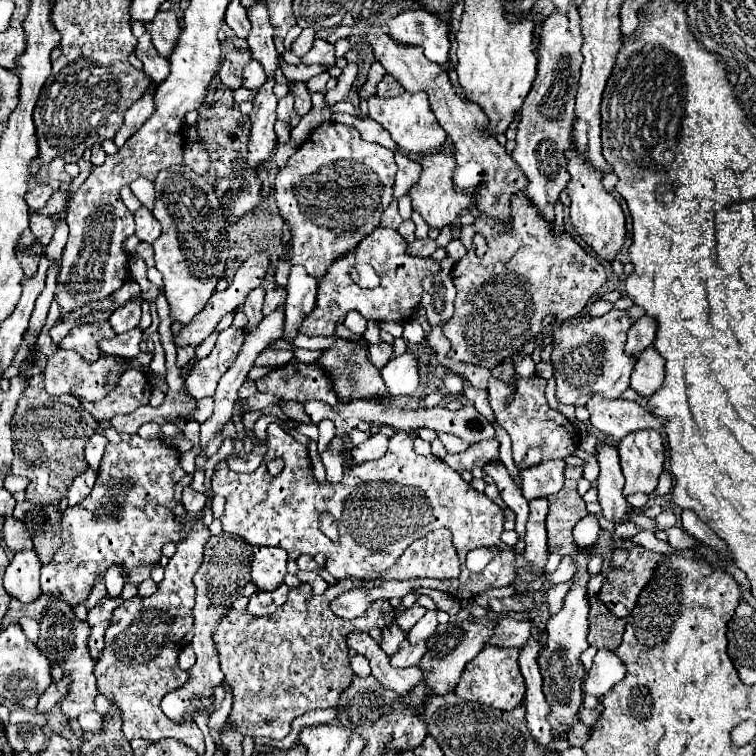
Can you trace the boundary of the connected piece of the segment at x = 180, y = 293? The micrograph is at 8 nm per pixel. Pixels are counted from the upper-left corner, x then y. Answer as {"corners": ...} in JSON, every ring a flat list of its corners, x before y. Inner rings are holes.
{"corners":[[183,165,183,169,163,169,155,181,155,191,157,201,153,215,163,227,163,235,153,243,155,267,163,275,163,295,171,307,171,319,187,325,209,301,219,277,223,277,227,269,227,221,223,219,223,211,219,211,219,199,215,197,209,177,193,173,187,165]]}

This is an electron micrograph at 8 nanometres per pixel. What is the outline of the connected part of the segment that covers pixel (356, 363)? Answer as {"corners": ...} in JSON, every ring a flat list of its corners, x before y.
{"corners":[[337,339,335,345,319,357,319,363,329,371,331,381,335,381,335,391,339,399,367,399,367,395,385,395,385,383,379,369,369,361,369,351,365,351,357,341]]}

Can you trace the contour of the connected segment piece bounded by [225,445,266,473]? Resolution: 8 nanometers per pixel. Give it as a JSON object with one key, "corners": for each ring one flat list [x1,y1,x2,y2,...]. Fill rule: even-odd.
{"corners":[[255,445,253,449,255,449,255,453,253,450,244,455,243,457,237,455,231,455,231,457,227,457,225,461,227,461,227,467,231,467,231,470,237,473,251,473,255,471,259,465,263,461,263,447,258,447,259,445]]}

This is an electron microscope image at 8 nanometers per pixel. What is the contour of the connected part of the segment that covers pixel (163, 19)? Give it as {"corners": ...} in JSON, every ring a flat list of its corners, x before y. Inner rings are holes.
{"corners":[[159,11,159,21,149,21,149,25,145,25,145,29,151,33,153,37,153,45,155,49,163,55,169,57,173,53,175,47,175,39,181,33,179,23,177,23,177,11]]}

